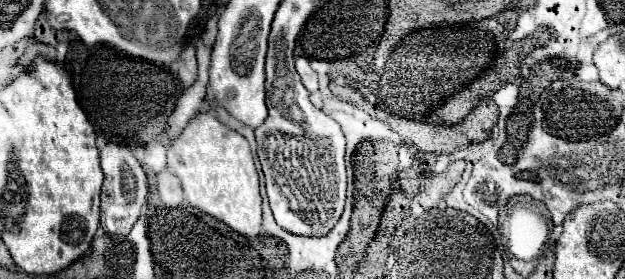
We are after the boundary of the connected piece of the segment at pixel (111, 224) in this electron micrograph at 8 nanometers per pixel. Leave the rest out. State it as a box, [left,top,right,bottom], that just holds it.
[100,142,148,238]

